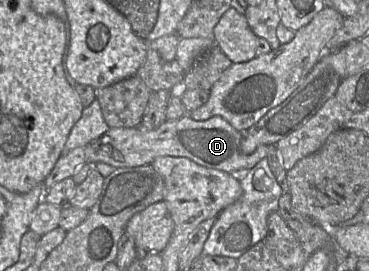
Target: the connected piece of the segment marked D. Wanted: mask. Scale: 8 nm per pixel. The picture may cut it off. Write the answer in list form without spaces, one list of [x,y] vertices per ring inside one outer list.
[[[185,115],[178,120],[166,121],[154,130],[139,126],[110,128],[85,147],[85,161],[89,165],[103,162],[117,169],[151,165],[157,157],[185,157],[200,166],[229,173],[240,181],[250,169],[266,158],[268,147],[261,145],[252,154],[244,155],[240,152],[242,137],[243,133],[220,116],[195,121]]]

